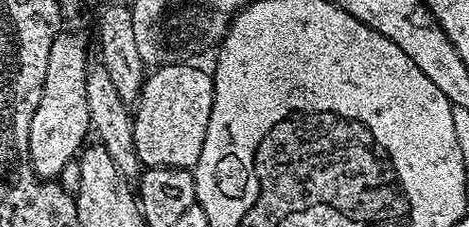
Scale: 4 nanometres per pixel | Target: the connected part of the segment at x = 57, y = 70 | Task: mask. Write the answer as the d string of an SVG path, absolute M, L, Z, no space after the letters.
M67 30L60 31L49 50L49 58L45 66L45 86L41 90L41 102L37 110L33 110L33 122L29 122L29 158L35 173L41 180L55 180L67 168L67 163L74 161L84 147L87 132L92 131L89 118L89 102L85 98L85 82L87 81L87 40L83 36L70 36Z

